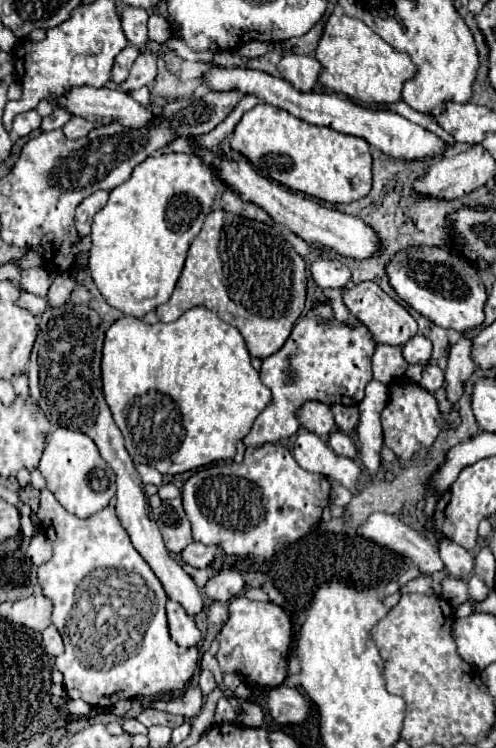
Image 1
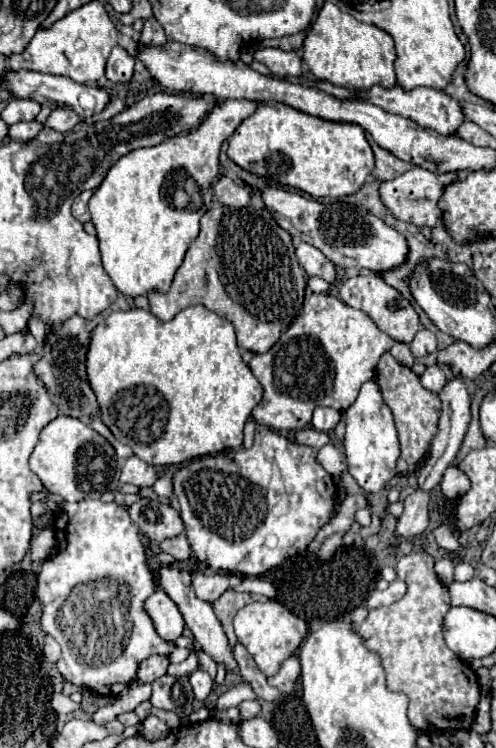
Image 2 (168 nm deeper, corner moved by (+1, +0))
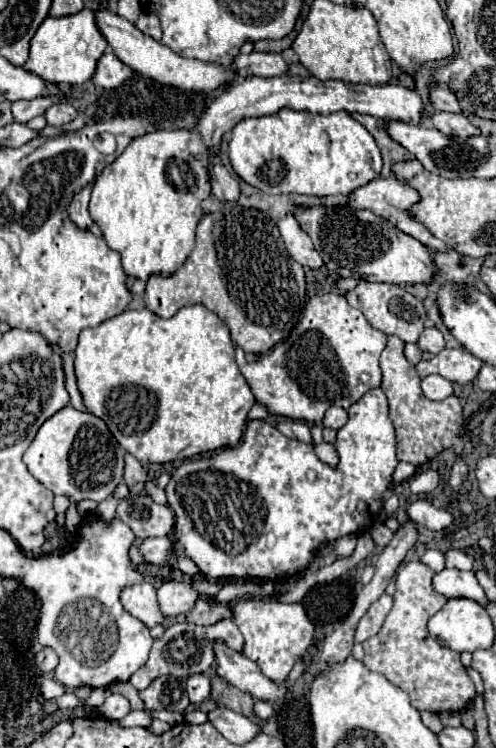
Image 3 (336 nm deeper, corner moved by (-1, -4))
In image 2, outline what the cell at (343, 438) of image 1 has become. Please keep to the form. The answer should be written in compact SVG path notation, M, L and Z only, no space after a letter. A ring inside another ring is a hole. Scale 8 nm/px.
M314 428L296 432L296 440L298 440L300 444L310 446L310 448L322 448L322 446L326 446L326 444L332 444L332 438L330 438L326 432L320 432L320 430L314 430Z

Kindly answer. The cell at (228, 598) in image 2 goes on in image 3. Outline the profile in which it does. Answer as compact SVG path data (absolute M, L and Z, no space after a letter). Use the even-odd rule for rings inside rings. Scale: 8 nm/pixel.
M198 598L194 608L188 612L186 620L192 624L200 624L200 622L218 622L222 618L232 618L232 610L228 604L216 604L210 602L206 598Z

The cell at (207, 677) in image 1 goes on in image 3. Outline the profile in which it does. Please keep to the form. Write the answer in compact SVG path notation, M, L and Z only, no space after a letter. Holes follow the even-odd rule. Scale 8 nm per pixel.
M194 674L186 680L186 690L188 690L188 696L190 696L190 702L192 704L200 704L204 702L208 696L210 696L210 676L208 674Z

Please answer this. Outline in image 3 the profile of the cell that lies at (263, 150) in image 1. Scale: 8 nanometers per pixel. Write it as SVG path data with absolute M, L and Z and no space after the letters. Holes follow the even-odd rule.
M282 108L276 114L260 116L260 118L244 118L232 130L230 140L230 162L234 172L254 188L266 194L308 194L308 196L332 196L342 194L348 196L354 188L368 184L370 180L380 176L382 156L372 138L372 134L354 120L348 112L332 112L332 114L312 114L312 112L296 112L290 108Z

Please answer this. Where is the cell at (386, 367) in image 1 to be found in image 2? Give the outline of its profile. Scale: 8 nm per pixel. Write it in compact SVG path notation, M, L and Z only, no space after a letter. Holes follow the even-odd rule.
M396 342L390 350L388 350L390 354L392 354L392 358L396 360L396 362L400 362L402 366L408 366L408 368L412 368L412 364L414 364L414 358L412 358L412 354L408 352L408 344L402 344L402 342Z

